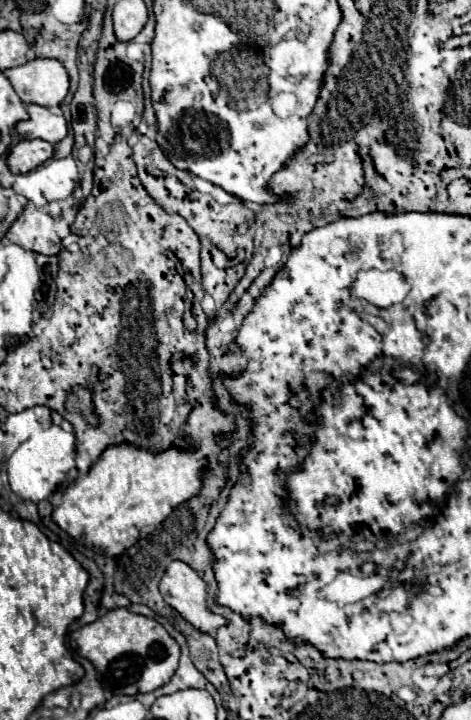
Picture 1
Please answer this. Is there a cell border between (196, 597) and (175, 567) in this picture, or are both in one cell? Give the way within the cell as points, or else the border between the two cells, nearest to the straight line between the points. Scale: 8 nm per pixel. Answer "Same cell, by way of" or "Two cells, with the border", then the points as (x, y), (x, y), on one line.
Same cell, by way of (185, 596)

